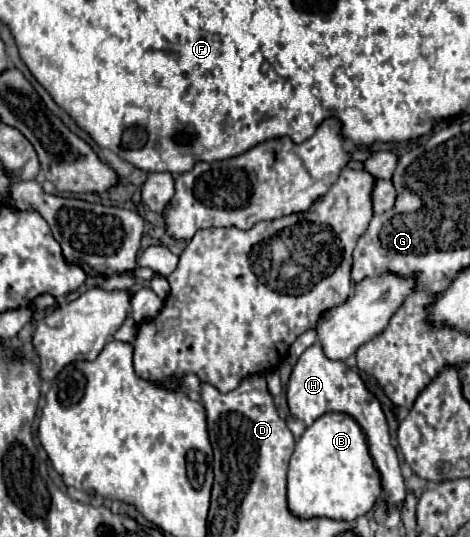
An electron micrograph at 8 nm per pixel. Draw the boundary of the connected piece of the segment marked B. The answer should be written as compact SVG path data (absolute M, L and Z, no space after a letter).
M325 413L295 443L287 471L289 511L299 519L329 517L353 521L373 509L381 495L381 479L367 449L365 435L353 417Z

